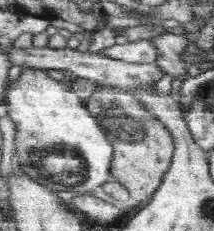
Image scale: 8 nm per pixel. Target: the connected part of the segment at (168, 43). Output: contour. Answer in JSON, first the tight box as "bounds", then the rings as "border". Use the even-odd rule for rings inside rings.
{"bounds":[151,34,190,81],"border":[[[160,34],[155,36],[151,42],[158,47],[160,56],[158,66],[167,74],[177,76],[184,81],[190,76],[190,65],[183,59],[184,51],[187,51],[189,40],[179,34]]]}

